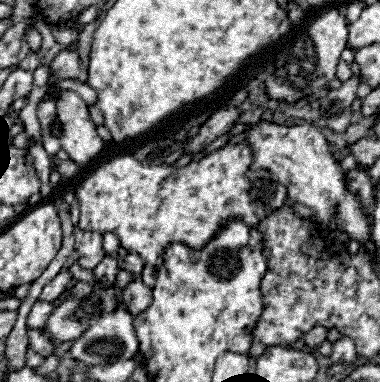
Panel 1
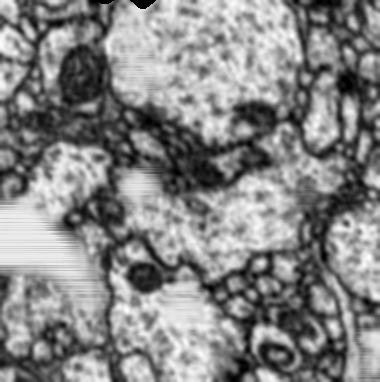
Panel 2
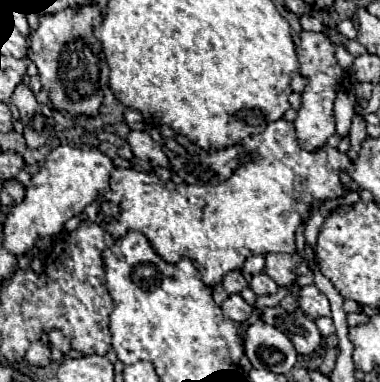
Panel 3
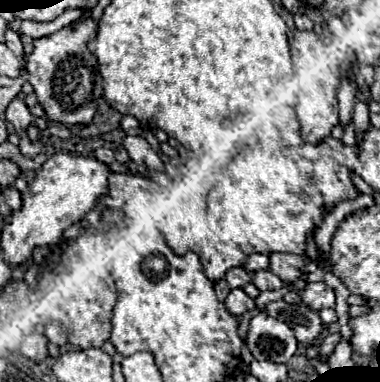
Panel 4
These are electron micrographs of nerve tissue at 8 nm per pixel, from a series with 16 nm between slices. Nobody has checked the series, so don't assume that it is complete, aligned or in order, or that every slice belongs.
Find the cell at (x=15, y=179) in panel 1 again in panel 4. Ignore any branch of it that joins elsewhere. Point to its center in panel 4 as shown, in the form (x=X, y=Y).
(x=277, y=191)

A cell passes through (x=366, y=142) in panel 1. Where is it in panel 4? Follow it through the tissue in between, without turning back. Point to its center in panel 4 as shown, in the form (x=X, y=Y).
(x=5, y=171)

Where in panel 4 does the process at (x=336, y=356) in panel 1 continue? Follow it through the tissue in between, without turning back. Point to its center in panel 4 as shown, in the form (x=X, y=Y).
(x=36, y=345)

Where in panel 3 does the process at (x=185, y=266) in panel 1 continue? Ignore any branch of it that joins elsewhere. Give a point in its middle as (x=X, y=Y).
(x=162, y=313)

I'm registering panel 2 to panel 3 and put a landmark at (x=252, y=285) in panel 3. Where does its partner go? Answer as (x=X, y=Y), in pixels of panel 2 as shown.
(x=256, y=285)

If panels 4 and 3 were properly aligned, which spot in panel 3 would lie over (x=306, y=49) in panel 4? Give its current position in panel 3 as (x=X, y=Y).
(x=312, y=48)

